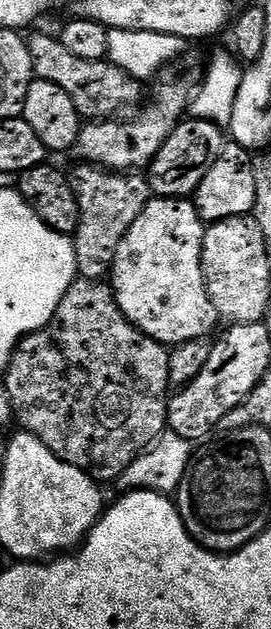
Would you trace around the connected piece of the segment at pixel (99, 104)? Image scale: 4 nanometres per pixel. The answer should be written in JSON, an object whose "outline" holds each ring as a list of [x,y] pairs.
{"outline":[[[50,36],[29,37],[28,47],[34,67],[34,75],[44,82],[52,82],[52,86],[60,86],[68,98],[72,98],[72,106],[76,106],[79,117],[86,122],[97,122],[112,118],[112,110],[116,106],[126,110],[126,100],[130,96],[133,104],[137,105],[143,99],[144,88],[129,72],[117,68],[109,59],[96,62],[84,62],[84,58],[76,58],[69,50],[64,50],[61,39]]]}

